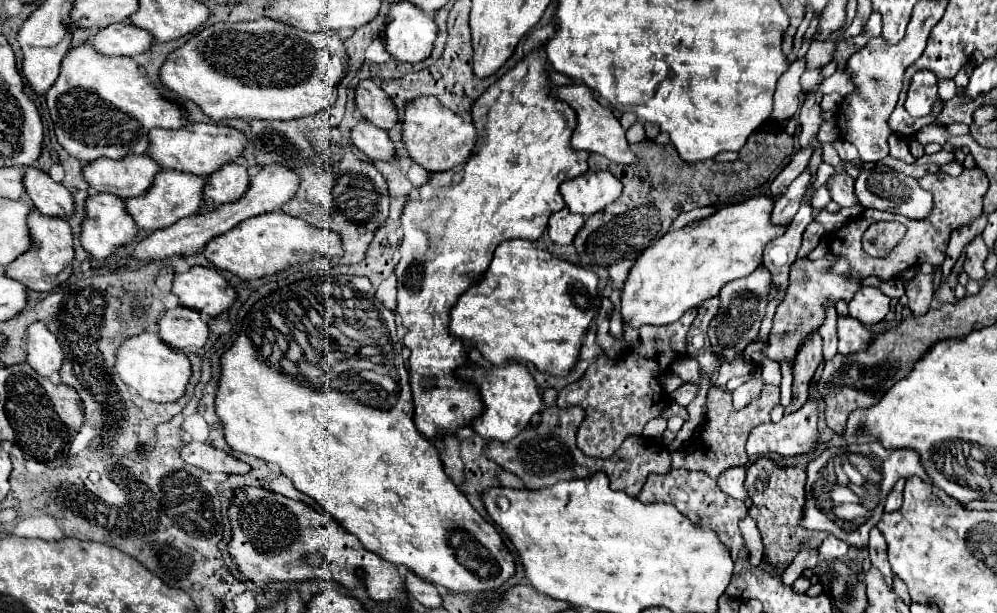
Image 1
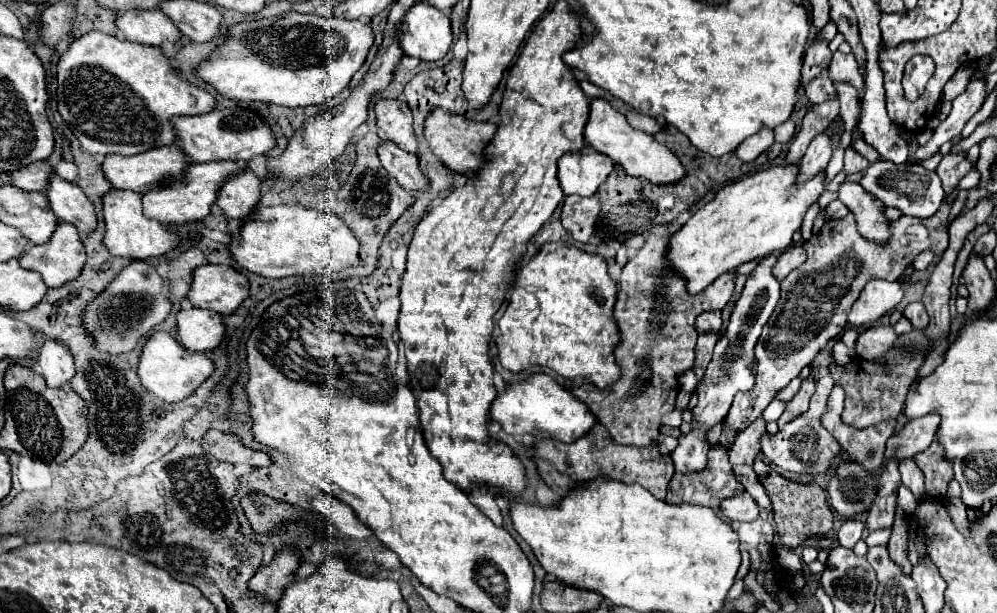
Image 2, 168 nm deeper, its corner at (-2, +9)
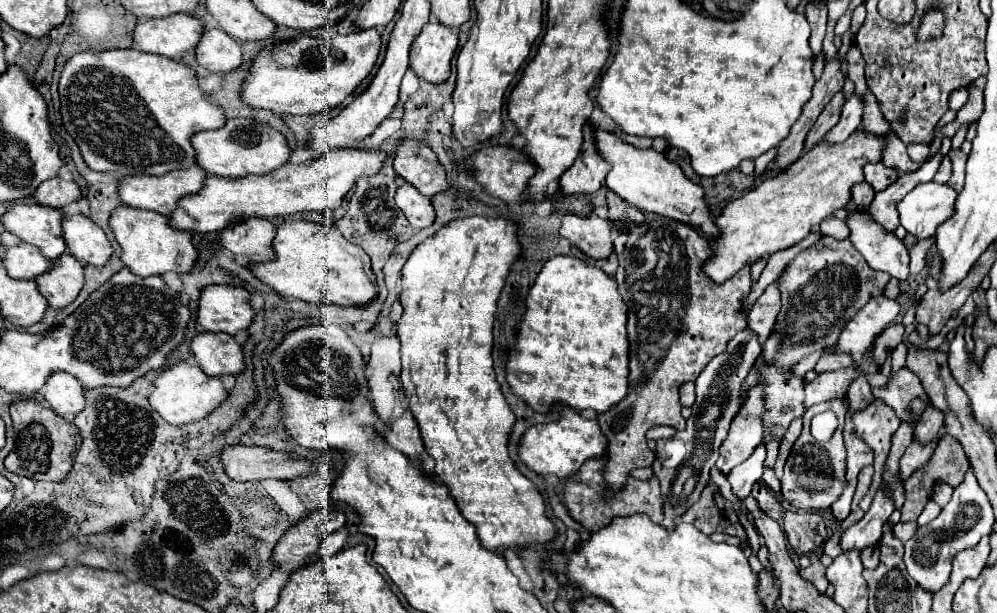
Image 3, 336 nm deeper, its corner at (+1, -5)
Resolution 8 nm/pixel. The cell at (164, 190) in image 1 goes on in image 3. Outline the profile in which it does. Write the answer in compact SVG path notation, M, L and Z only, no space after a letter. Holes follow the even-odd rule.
M362 142L348 148L338 148L322 158L306 160L302 164L284 164L282 168L266 176L244 176L244 178L220 178L208 176L200 194L186 196L178 202L178 208L170 216L170 222L178 230L188 232L220 232L228 224L244 218L272 218L288 216L298 212L324 212L340 208L348 190L362 176L374 176L382 170L388 152L382 148L366 148Z

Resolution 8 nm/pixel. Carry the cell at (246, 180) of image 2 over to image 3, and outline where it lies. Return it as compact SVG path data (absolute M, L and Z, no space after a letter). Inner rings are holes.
M250 218L224 228L220 234L220 244L232 254L246 256L250 264L262 264L274 258L274 234L276 230L268 220Z

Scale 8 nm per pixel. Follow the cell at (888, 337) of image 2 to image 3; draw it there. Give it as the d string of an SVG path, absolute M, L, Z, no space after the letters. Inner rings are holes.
M900 368L898 374L890 374L890 382L886 388L876 388L874 396L884 400L900 418L902 422L912 422L910 404L912 400L920 398L926 402L926 392L914 372L908 368Z

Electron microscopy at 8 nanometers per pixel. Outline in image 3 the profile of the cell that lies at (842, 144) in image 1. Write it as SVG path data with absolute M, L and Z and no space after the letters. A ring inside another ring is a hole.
M862 182L862 184L856 184L852 188L852 200L854 200L854 204L858 208L868 208L870 202L872 202L872 198L874 198L874 190L868 184Z

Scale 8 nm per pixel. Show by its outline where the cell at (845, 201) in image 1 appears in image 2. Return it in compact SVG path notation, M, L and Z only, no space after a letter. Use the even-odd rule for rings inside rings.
M843 180L839 184L837 194L839 194L839 200L847 204L847 208L855 214L857 228L863 238L875 240L875 242L885 242L889 238L889 230L887 230L889 220L883 216L885 206L873 194L863 190L859 182Z

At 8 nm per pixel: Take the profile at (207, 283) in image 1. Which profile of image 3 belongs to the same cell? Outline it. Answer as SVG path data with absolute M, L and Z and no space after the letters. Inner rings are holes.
M206 286L200 296L198 306L198 324L206 332L226 332L234 336L240 330L246 330L254 322L254 310L250 306L250 292L240 286Z

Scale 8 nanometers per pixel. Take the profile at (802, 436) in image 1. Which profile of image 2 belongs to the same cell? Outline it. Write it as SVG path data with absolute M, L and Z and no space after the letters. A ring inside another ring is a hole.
M829 374L821 376L817 380L817 390L811 396L811 404L809 410L803 412L801 416L797 416L795 420L787 422L787 426L783 430L779 430L777 434L769 434L765 432L759 438L761 444L761 452L777 466L795 472L795 474L821 474L827 468L831 468L831 460L833 456L839 452L839 442L821 426L821 414L825 412L825 404L827 404L827 396L833 388L833 378Z

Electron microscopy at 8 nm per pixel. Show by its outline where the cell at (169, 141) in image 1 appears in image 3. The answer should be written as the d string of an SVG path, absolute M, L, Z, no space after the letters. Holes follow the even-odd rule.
M232 118L224 124L224 128L198 132L192 136L192 146L196 150L198 164L208 174L226 178L240 178L246 174L262 176L284 166L290 158L290 146L286 142L286 136L272 126L250 118Z

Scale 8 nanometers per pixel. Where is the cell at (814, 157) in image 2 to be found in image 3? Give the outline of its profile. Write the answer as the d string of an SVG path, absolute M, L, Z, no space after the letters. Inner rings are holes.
M852 94L842 108L840 122L826 134L826 140L834 140L834 142L846 140L862 124L862 114L864 114L864 102L858 94Z

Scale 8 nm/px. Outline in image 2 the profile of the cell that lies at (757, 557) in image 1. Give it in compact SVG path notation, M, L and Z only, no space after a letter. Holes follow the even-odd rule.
M743 492L735 498L727 498L721 502L721 512L729 518L729 520L739 520L739 522L753 522L759 518L759 506L755 504L755 500Z

